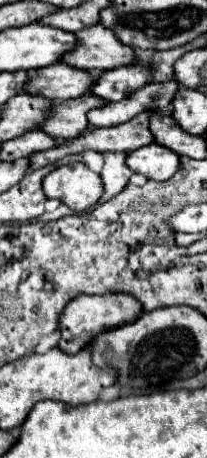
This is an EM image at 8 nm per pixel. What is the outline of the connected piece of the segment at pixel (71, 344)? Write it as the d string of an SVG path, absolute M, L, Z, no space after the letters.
M108 293L108 295L78 295L72 299L64 313L60 315L60 333L62 339L58 347L66 353L78 353L86 343L90 343L96 335L116 329L120 325L126 325L142 313L142 305L136 301L136 297L126 293Z

